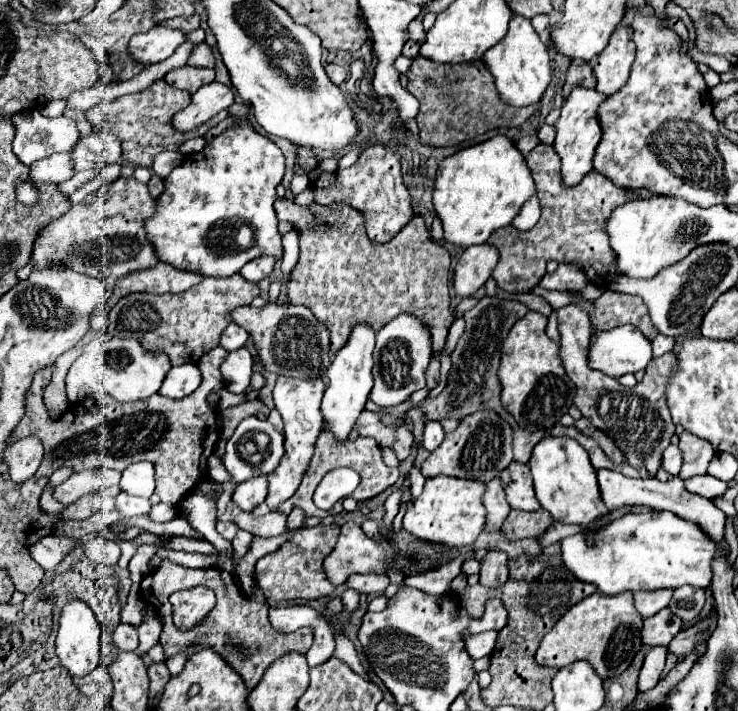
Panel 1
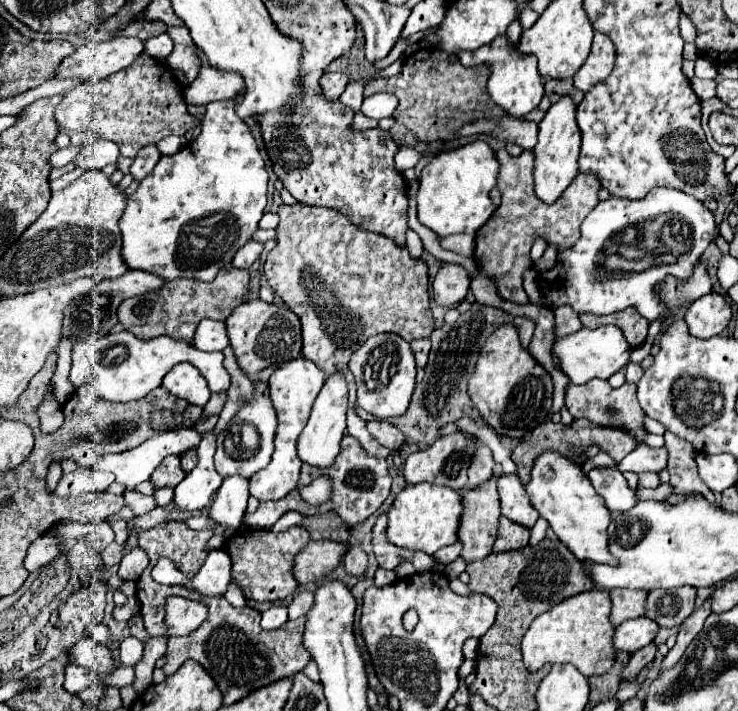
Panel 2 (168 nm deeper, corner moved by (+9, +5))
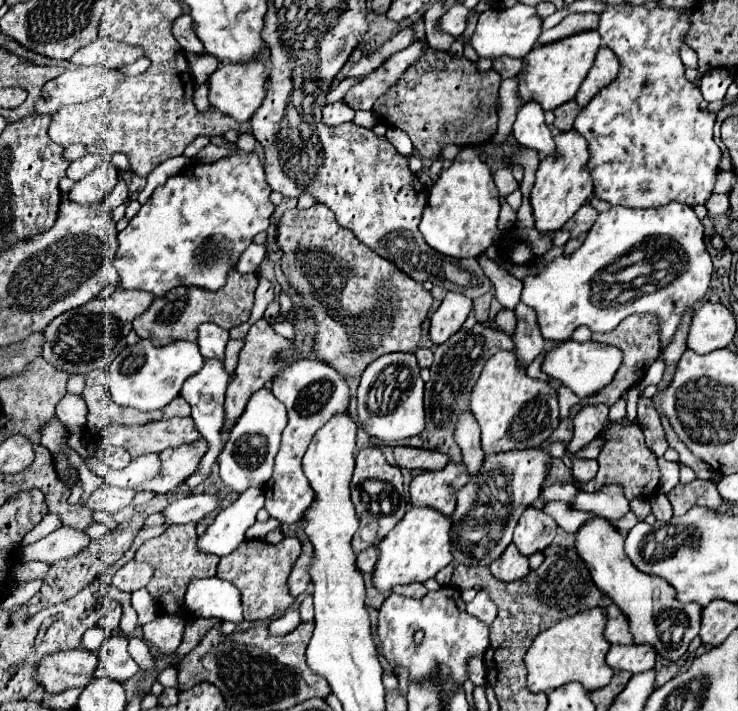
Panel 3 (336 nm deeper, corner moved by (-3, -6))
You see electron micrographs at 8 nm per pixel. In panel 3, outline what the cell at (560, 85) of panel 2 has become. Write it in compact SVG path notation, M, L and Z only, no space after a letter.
M570 100L568 104L562 104L562 106L554 112L554 116L556 116L554 126L556 126L560 132L572 130L572 124L574 124L578 112L580 112L580 106L578 106L574 100Z

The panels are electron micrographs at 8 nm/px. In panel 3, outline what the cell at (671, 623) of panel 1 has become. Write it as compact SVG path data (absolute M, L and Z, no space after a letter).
M646 644L636 646L612 646L610 652L606 654L606 664L614 670L628 670L632 674L642 674L646 670L654 668L656 652L648 648Z

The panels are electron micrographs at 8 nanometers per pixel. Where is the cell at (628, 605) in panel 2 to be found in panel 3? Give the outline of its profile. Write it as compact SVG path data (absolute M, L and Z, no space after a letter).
M610 604L606 608L606 616L608 616L608 622L606 622L606 628L604 628L604 638L610 644L622 644L622 646L632 644L632 636L628 632L628 620L620 612L620 608Z

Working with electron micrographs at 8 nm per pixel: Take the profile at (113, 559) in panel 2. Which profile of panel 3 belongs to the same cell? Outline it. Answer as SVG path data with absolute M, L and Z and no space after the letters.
M130 560L126 566L122 566L112 580L112 586L122 592L134 592L140 588L146 588L150 578L154 576L154 568L146 562Z

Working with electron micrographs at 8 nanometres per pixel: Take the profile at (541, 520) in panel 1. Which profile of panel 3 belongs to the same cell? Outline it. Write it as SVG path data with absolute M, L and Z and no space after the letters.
M508 546L504 554L490 564L490 572L496 580L502 582L514 582L528 576L528 558L520 556L516 548Z

